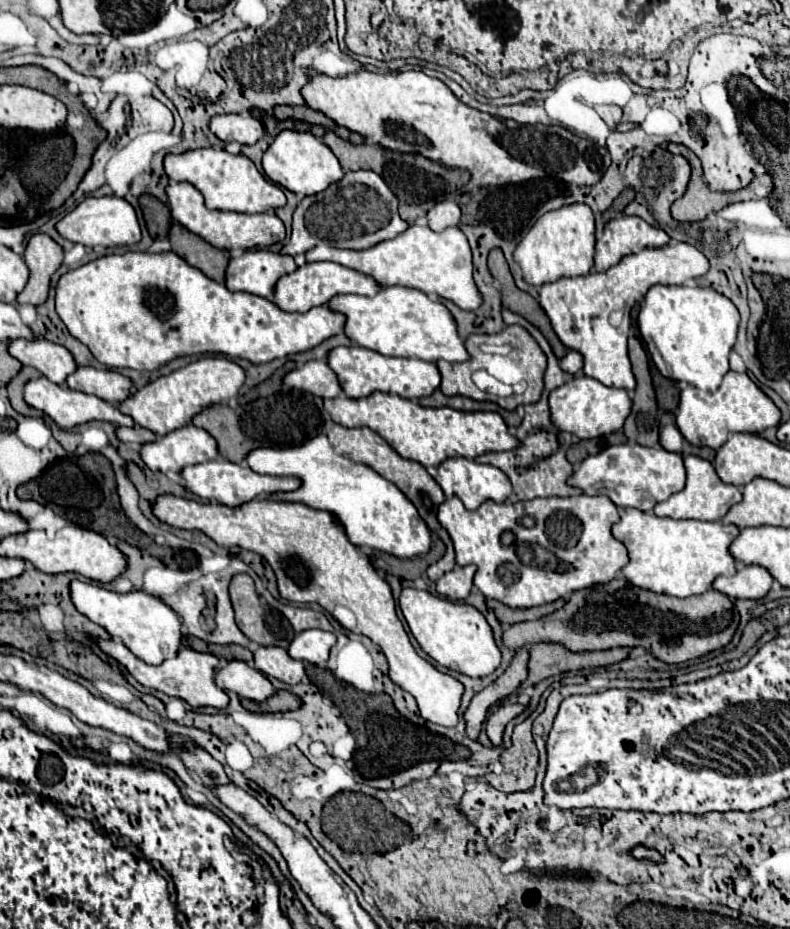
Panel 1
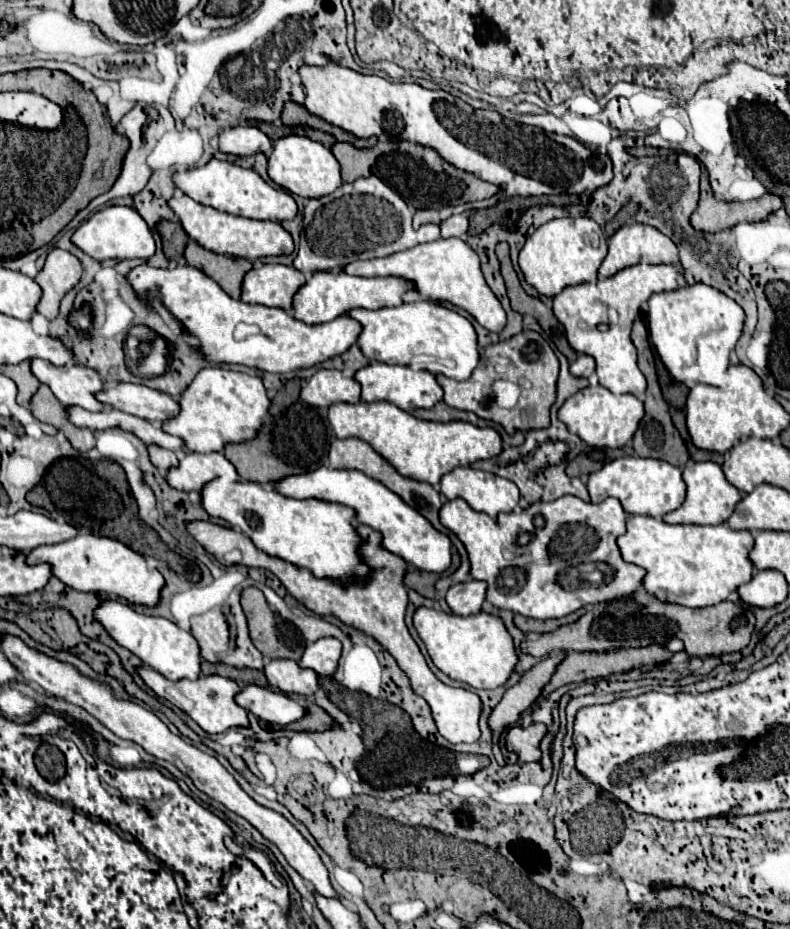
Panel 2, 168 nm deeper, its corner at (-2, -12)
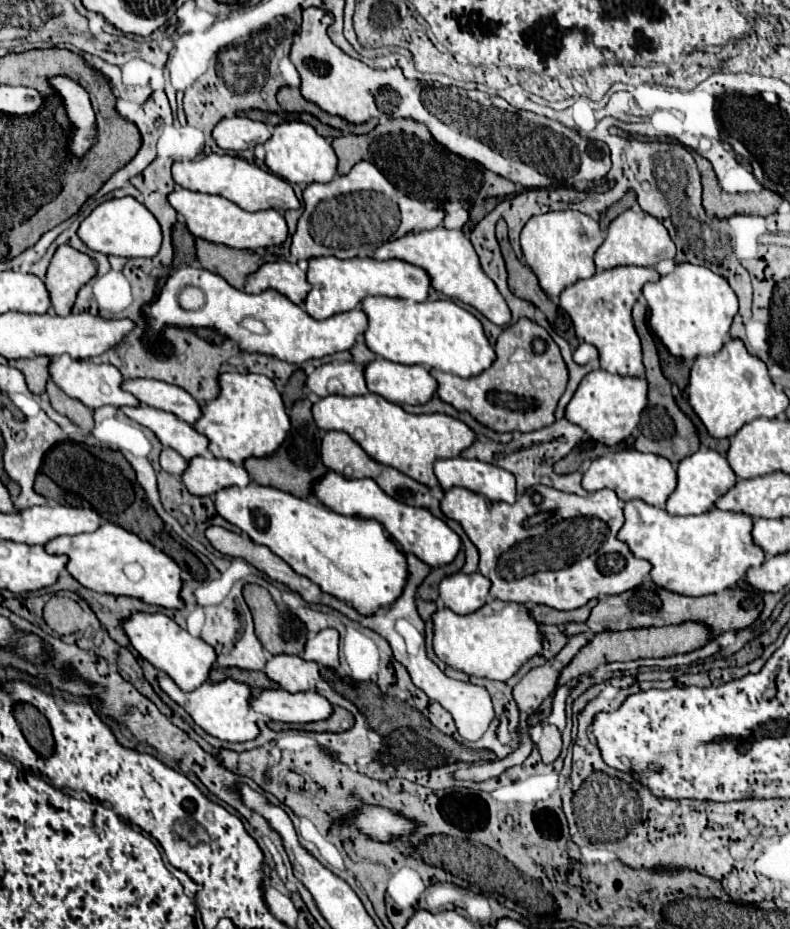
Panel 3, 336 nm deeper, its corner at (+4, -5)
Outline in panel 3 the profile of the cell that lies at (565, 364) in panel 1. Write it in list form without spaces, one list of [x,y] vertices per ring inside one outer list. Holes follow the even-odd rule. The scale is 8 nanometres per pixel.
[[[580,343],[580,347],[574,351],[574,361],[578,365],[586,365],[586,363],[590,363],[594,359],[598,359],[598,349],[594,345],[590,345],[590,343]]]

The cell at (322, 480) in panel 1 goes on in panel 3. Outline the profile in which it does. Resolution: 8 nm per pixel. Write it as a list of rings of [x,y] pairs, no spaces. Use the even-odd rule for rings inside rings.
[[[328,471],[320,481],[314,483],[314,497],[336,513],[358,515],[362,519],[374,519],[382,523],[406,553],[414,553],[430,567],[444,567],[452,563],[460,551],[460,537],[442,519],[434,517],[426,509],[398,503],[396,499],[388,497],[372,479],[346,479],[342,475],[336,475],[334,471]]]

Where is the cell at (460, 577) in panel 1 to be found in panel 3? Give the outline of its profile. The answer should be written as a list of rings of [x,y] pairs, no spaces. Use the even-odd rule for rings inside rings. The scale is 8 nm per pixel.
[[[452,573],[440,583],[442,603],[458,615],[470,615],[488,601],[490,581],[482,573]]]

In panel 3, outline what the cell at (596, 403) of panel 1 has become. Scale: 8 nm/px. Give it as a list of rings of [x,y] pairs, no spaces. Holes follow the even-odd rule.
[[[596,369],[582,379],[578,391],[566,407],[566,419],[574,425],[580,425],[592,439],[604,445],[616,445],[630,437],[630,433],[636,429],[646,403],[648,383],[644,377],[620,377],[604,369]]]

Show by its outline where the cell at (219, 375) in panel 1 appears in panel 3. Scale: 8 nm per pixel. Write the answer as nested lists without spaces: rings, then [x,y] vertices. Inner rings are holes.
[[[220,375],[220,397],[202,405],[202,417],[194,425],[196,431],[210,439],[210,453],[218,459],[230,459],[244,465],[250,457],[274,455],[290,433],[290,417],[274,383],[264,375]]]

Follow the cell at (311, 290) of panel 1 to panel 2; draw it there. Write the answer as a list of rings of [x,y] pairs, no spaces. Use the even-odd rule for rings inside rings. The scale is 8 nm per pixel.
[[[314,272],[314,276],[294,294],[292,310],[294,318],[304,324],[322,324],[346,314],[352,308],[378,310],[384,306],[398,306],[402,304],[402,296],[412,288],[414,286],[410,282],[394,276],[360,278],[360,276],[348,276],[344,272]]]

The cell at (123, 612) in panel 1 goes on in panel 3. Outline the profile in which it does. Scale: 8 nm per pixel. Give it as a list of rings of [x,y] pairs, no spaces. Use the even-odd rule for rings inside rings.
[[[134,613],[130,619],[122,623],[130,643],[134,649],[156,669],[168,673],[174,683],[182,691],[196,691],[202,683],[208,681],[210,669],[216,663],[216,651],[208,643],[204,643],[200,637],[192,637],[186,629],[176,625],[170,617],[162,613]]]

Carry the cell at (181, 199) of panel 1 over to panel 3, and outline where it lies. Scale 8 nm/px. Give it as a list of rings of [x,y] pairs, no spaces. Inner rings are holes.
[[[176,187],[168,195],[170,205],[180,213],[186,221],[186,227],[194,237],[212,241],[212,243],[222,243],[234,249],[258,249],[258,247],[270,247],[270,245],[280,245],[284,243],[288,235],[288,227],[284,217],[276,209],[266,209],[266,211],[256,211],[248,213],[240,209],[236,203],[220,197],[220,195],[208,195],[208,193],[196,193],[188,191],[182,187]]]

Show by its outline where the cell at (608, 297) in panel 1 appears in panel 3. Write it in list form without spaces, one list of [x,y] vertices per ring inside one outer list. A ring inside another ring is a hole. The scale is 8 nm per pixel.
[[[616,267],[610,271],[598,271],[594,277],[578,281],[566,287],[560,295],[562,309],[570,315],[578,339],[598,347],[600,367],[616,375],[644,375],[640,337],[634,331],[632,307],[642,293],[644,283],[658,281],[660,275],[652,267]]]

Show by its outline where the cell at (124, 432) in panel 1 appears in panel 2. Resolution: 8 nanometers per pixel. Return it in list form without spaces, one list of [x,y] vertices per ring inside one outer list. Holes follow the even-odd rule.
[[[148,446],[148,456],[150,456],[150,462],[164,474],[170,466],[176,466],[178,464],[178,458],[172,450],[166,450],[166,448],[160,448],[160,446]]]

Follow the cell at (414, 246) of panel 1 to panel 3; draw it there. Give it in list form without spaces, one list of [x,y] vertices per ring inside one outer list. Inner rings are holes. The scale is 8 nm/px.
[[[436,227],[430,231],[420,231],[420,233],[408,233],[402,239],[394,239],[390,243],[384,243],[382,247],[376,249],[376,259],[402,259],[412,265],[418,265],[428,271],[432,277],[432,287],[452,299],[458,299],[466,305],[476,307],[482,315],[486,315],[492,323],[506,327],[512,321],[510,309],[500,295],[496,283],[482,271],[478,255],[470,243],[468,237],[464,237],[462,231],[450,231],[446,227]]]

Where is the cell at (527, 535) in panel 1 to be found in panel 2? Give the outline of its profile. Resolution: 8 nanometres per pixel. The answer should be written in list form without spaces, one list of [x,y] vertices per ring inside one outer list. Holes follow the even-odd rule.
[[[562,496],[554,502],[536,502],[526,510],[518,510],[518,514],[502,512],[498,514],[496,520],[484,512],[472,510],[464,500],[458,498],[442,506],[440,522],[444,528],[454,532],[458,540],[464,544],[470,560],[470,576],[484,580],[488,584],[486,600],[500,610],[518,612],[526,618],[536,618],[536,620],[560,618],[588,604],[598,604],[620,596],[628,596],[642,586],[642,578],[646,574],[644,568],[624,562],[616,546],[616,538],[626,532],[626,512],[622,510],[616,498],[606,498],[600,504],[592,504],[592,502],[582,502],[580,498],[574,496]],[[602,564],[608,566],[608,572],[600,572],[598,566]]]

